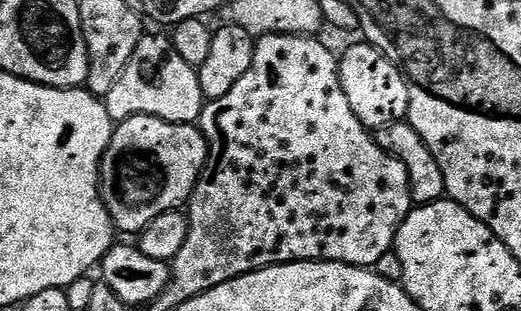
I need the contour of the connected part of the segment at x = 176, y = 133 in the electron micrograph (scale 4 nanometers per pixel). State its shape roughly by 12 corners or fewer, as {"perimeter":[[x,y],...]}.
{"perimeter":[[119,121],[100,163],[113,225],[187,205],[207,161],[196,124]]}

